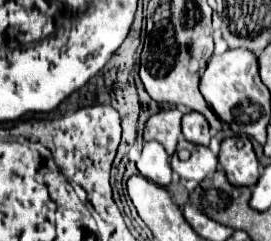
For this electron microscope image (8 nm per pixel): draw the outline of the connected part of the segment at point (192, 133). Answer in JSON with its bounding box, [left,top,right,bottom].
[182,112,210,146]

